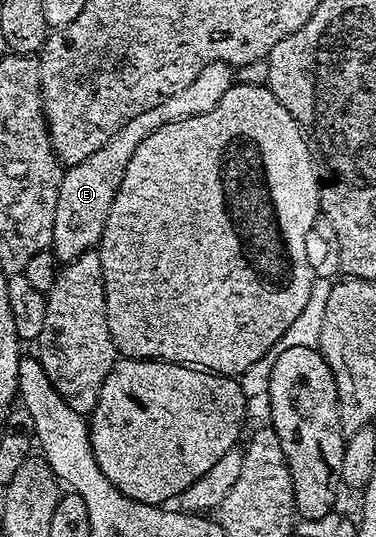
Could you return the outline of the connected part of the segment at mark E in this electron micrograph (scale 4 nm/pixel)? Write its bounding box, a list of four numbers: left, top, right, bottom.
[51,61,234,264]

